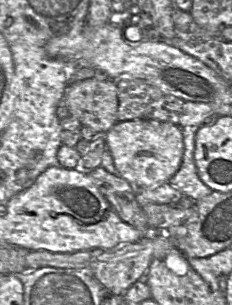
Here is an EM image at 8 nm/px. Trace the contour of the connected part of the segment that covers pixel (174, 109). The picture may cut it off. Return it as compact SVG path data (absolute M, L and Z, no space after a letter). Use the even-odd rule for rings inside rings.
M142 79L113 80L118 87L118 121L157 120L179 125L184 100Z

